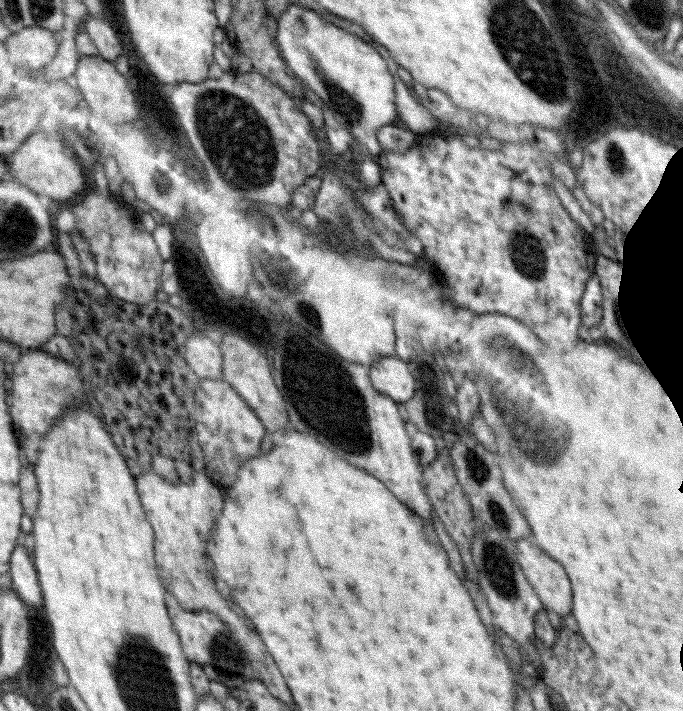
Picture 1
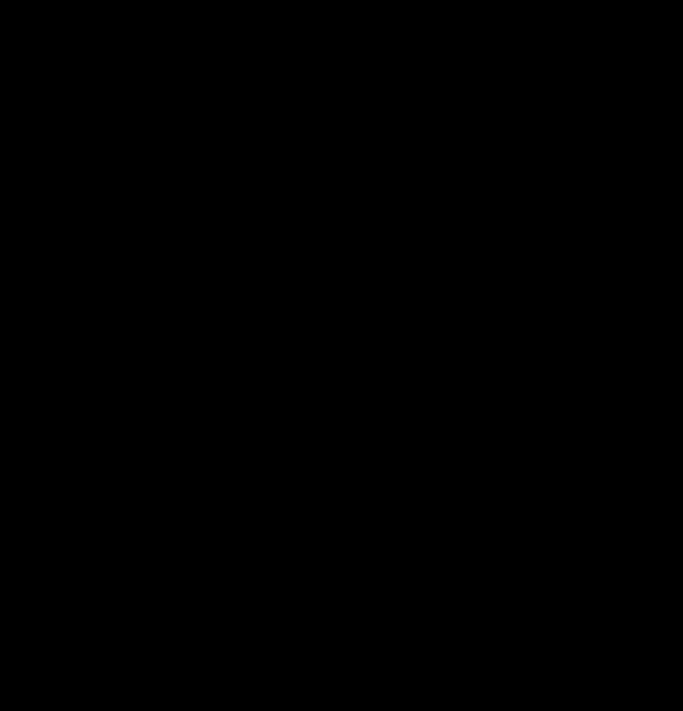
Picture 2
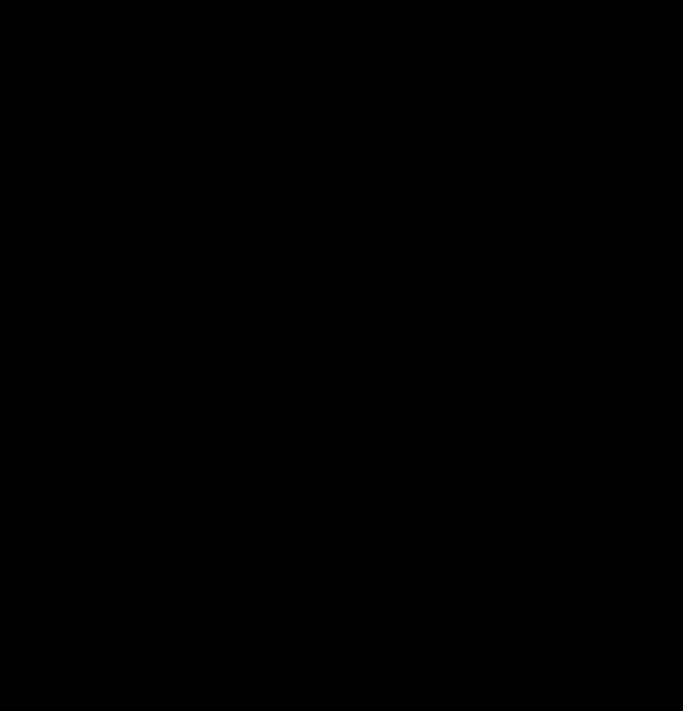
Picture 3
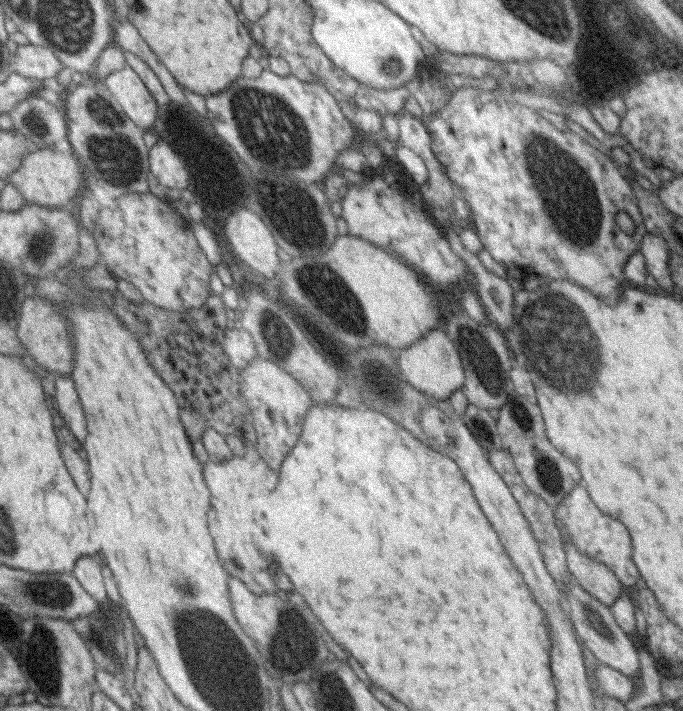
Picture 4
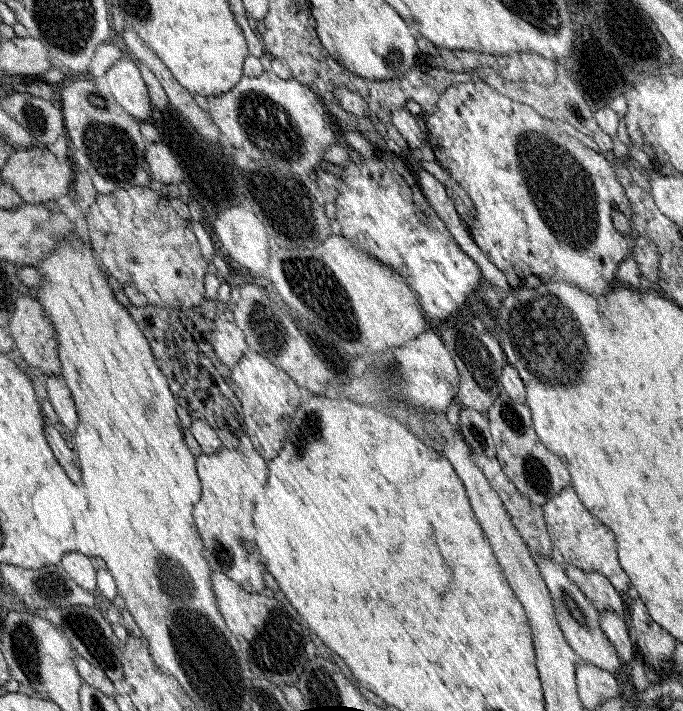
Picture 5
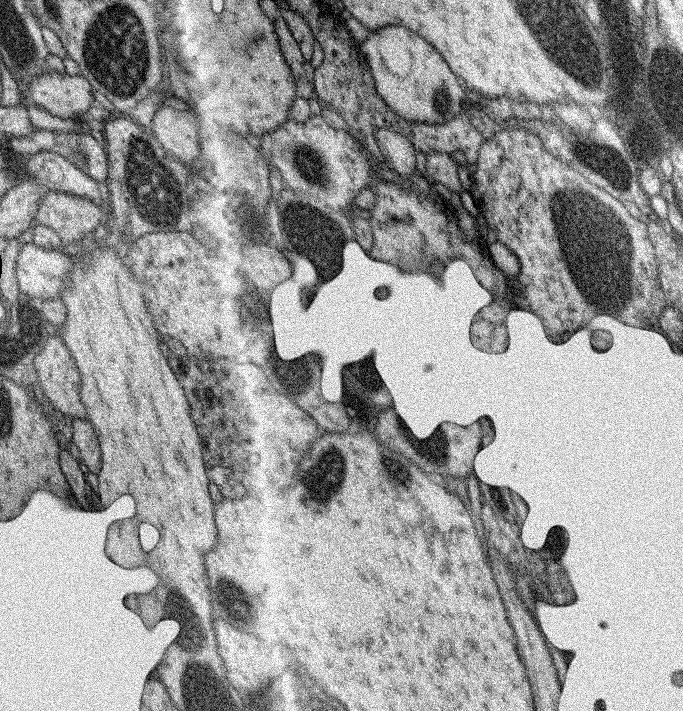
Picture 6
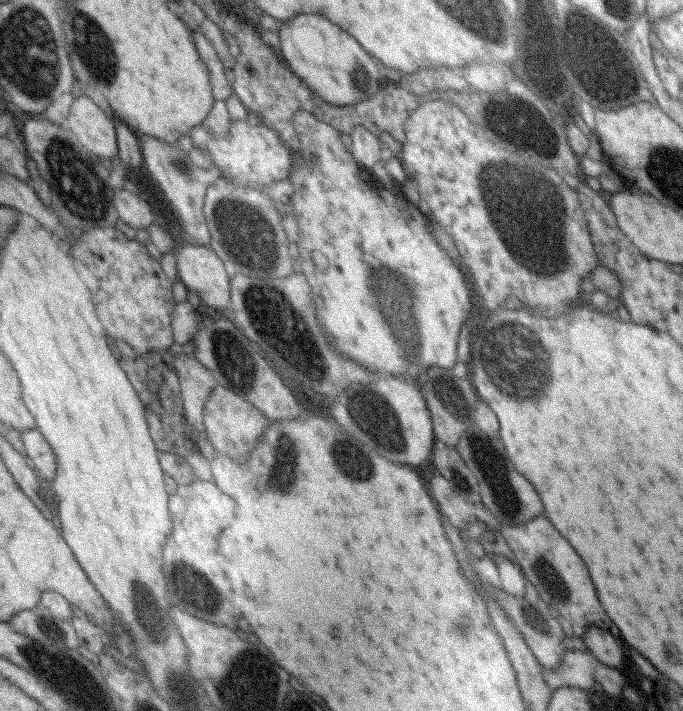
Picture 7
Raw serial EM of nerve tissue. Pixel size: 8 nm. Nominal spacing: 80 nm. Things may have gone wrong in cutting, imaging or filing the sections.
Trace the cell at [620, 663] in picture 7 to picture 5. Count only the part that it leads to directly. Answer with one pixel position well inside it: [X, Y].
[600, 592]

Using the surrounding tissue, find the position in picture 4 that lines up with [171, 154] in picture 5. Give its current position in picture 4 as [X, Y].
[169, 156]

